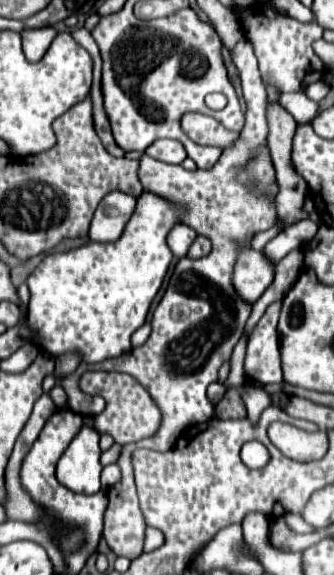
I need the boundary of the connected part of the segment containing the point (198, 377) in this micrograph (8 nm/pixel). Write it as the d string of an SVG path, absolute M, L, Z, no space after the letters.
M242 39L236 45L236 49L234 49L234 63L236 63L236 67L240 71L242 93L244 93L244 101L246 101L246 125L244 125L238 141L230 149L224 149L222 157L218 159L218 163L212 169L186 171L182 165L170 165L170 163L156 161L156 159L152 159L148 155L142 155L142 159L140 159L140 171L138 171L144 189L148 189L152 193L158 193L162 197L168 197L176 205L186 207L186 217L182 221L186 225L190 225L192 229L196 229L198 235L206 235L212 241L210 255L206 255L202 259L184 257L184 259L178 261L178 265L176 265L176 269L174 269L174 273L170 277L168 289L166 289L162 301L158 303L158 307L156 307L156 311L152 315L152 333L150 333L150 337L148 337L148 341L144 345L130 349L122 357L106 359L106 361L96 363L96 365L84 365L82 363L82 365L78 365L78 369L72 375L68 375L62 381L62 387L64 387L64 391L68 393L68 399L70 399L68 405L74 409L74 413L78 413L82 417L96 417L98 413L104 411L104 405L106 405L102 397L82 393L78 381L80 381L80 377L86 371L120 371L120 373L132 375L154 397L156 405L162 411L162 425L160 425L160 429L152 437L122 447L122 453L120 453L120 459L118 459L118 465L122 469L122 479L120 479L118 485L112 485L108 489L110 503L108 503L108 509L104 513L104 539L108 541L110 549L116 555L122 555L122 557L128 557L128 559L134 559L134 557L140 557L142 555L142 551L144 551L144 537L146 537L144 535L146 533L146 521L142 517L142 509L138 505L138 493L136 493L136 485L134 485L132 453L136 449L140 449L140 447L154 449L154 451L168 451L168 449L174 447L176 439L180 437L180 433L184 429L188 429L190 425L204 423L204 421L208 421L208 419L214 417L214 405L206 397L206 387L210 383L218 381L218 369L220 369L220 365L226 359L230 359L234 345L238 343L238 339L244 333L244 325L246 325L246 321L250 317L250 309L252 309L252 303L250 301L244 301L236 293L236 289L234 289L234 283L232 283L234 265L236 265L236 259L238 259L240 249L242 247L250 247L250 241L252 241L252 237L256 233L270 229L278 221L276 197L272 193L260 193L260 189L254 183L240 183L240 179L238 179L238 173L246 171L248 163L258 155L258 151L268 145L266 143L266 137L268 137L268 117L266 117L266 113L268 113L270 101L268 101L266 87L264 87L264 83L260 79L260 71L258 71L258 63L256 63L252 45L246 39Z

